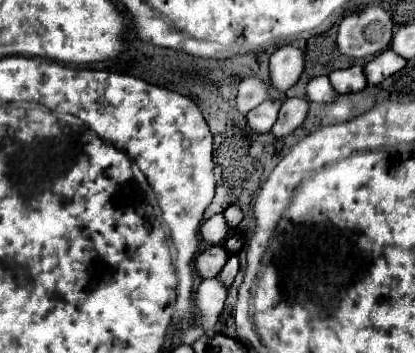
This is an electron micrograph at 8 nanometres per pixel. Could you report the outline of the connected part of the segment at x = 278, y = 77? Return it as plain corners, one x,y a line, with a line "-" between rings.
282,46
270,56
270,80
278,90
288,90
296,84
304,70
304,54
298,46

